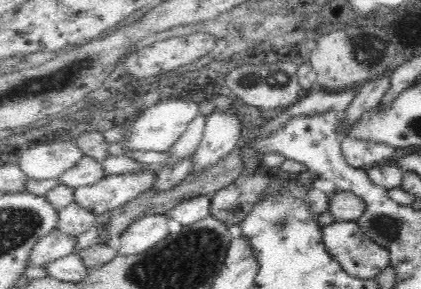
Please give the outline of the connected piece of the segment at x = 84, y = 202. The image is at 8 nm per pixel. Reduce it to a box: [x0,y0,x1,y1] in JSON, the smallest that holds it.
[74,171,157,215]

